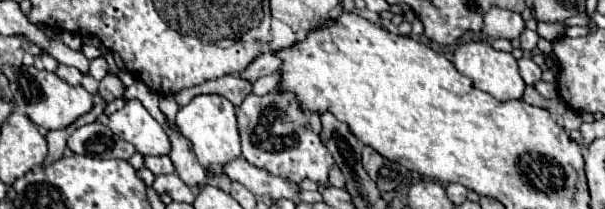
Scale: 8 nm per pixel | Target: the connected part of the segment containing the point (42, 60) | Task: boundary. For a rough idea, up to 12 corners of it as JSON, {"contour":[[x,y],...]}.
{"contour":[[49,54],[35,56],[35,68],[55,72],[57,60]]}

